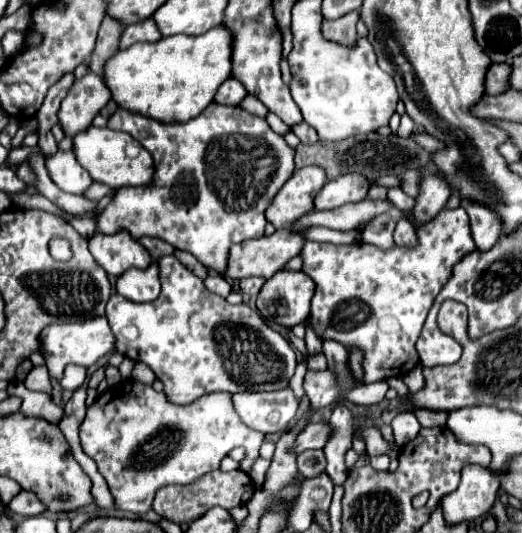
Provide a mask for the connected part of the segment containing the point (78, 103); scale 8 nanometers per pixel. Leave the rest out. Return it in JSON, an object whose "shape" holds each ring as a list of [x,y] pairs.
{"shape":[[[88,73],[80,81],[74,81],[74,87],[68,91],[66,99],[58,111],[58,125],[66,137],[76,137],[92,125],[92,119],[98,111],[110,101],[110,91],[104,85],[104,79]]]}

